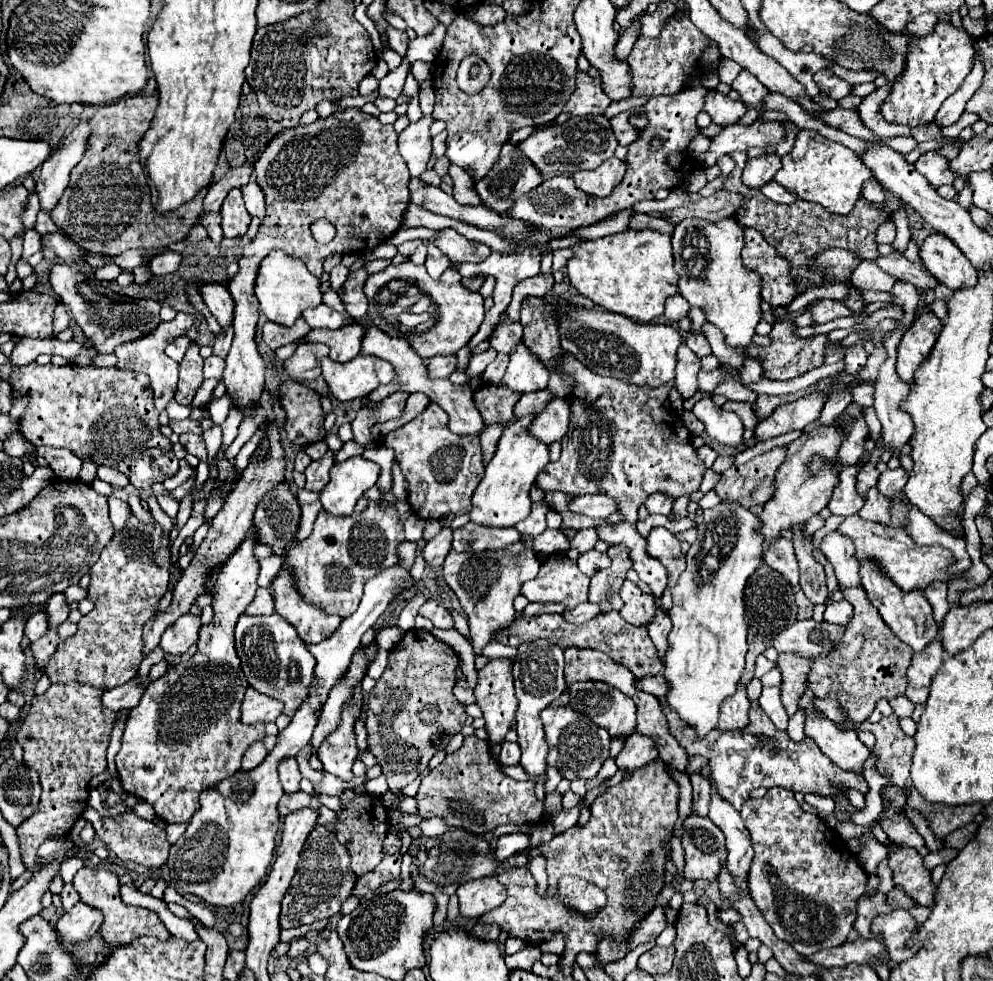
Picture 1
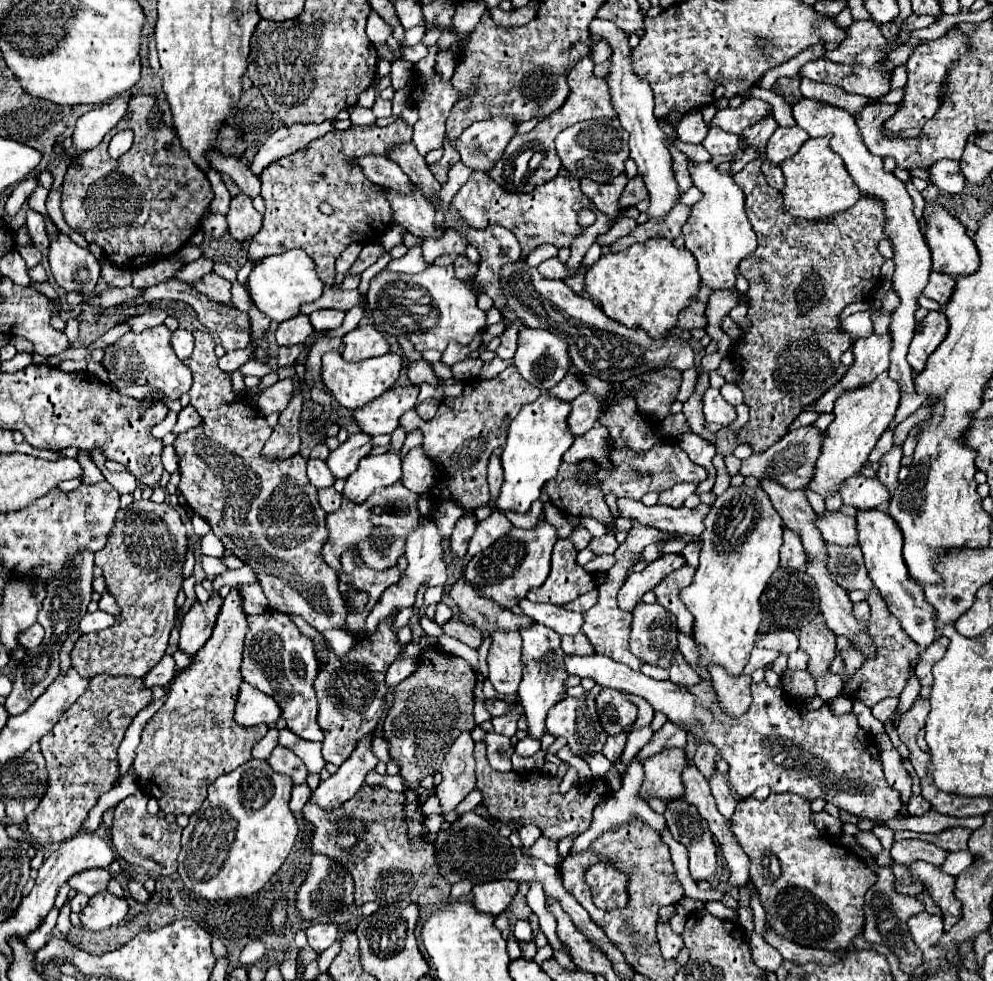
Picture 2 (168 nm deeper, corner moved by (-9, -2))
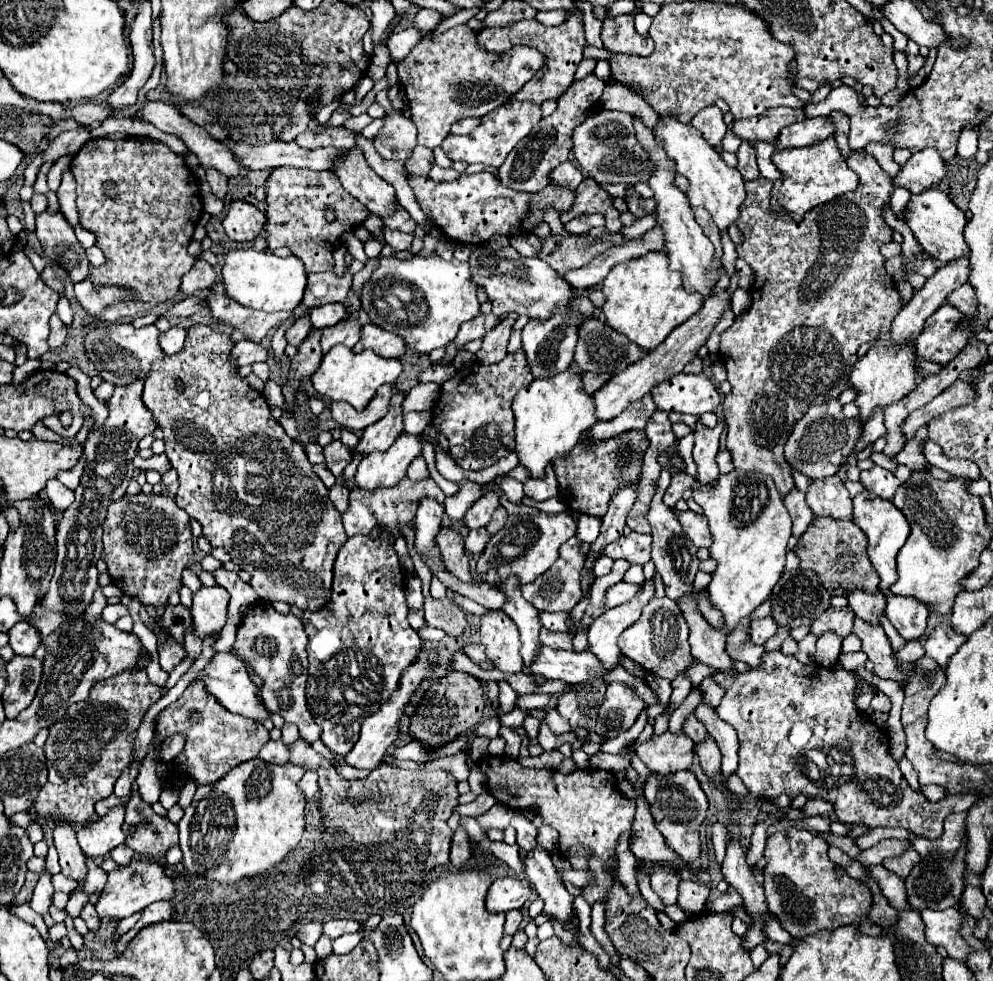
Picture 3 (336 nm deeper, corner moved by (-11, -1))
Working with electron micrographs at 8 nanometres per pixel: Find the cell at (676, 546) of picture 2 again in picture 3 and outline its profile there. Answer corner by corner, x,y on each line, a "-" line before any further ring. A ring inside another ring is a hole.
629,533
627,537
621,537
619,541
609,543
607,549
603,549
603,555
645,565
651,559
651,537
639,535
639,533

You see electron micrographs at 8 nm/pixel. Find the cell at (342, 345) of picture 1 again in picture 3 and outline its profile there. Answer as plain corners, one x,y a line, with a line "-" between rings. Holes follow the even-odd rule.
363,325
361,329
361,339
359,343
353,347
353,353
361,353
365,349
375,351
381,357
387,359
399,359
405,353
405,345
401,337
395,337
395,333
389,333
377,325

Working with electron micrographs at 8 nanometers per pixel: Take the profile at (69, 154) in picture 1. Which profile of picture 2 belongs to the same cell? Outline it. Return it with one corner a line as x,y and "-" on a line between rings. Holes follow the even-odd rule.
113,98
109,104
97,106
85,116
77,120
77,128
73,132
73,146
79,148
79,154
97,146
101,138
123,118
127,112
129,98

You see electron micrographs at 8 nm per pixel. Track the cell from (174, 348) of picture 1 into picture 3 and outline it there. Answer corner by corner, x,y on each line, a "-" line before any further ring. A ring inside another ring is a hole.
171,327
169,331
161,333
159,343
161,343
161,349
165,351
165,355
179,353
179,349
183,349
183,345
185,345
185,337
187,337
187,329
183,329
183,327

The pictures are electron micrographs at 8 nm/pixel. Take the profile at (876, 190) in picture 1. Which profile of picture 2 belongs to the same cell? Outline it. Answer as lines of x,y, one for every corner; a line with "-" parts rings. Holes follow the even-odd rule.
801,98
801,102
797,102
793,106
795,110
795,122
799,128
803,128
811,138
819,138
819,136
829,136
831,138
831,146
833,150
843,158
849,174
853,176
853,180
857,182
857,186
861,188
863,194
873,196
873,198
881,198
881,202
885,202
885,214
889,216
889,222
885,224
885,232
895,248
895,274
893,274
893,288
897,290
901,304
899,308
893,312
891,318
891,326
889,332
893,336
893,350
891,350
891,366
889,366
889,376
901,386
901,392
913,392
913,376
911,376
911,366
907,362
907,348
911,344
913,338
913,328
915,328
915,312
919,308
917,304
917,296
923,292
927,278
931,274
931,250
927,246
927,240
921,232
921,226
913,214
913,200
907,194
905,186
901,180
895,178
895,174
889,174
883,170
883,158
873,156
865,150
865,144
861,142
861,134
857,130
857,124
853,120
853,116
837,106
825,104
825,102
817,102
817,100
809,100
809,98

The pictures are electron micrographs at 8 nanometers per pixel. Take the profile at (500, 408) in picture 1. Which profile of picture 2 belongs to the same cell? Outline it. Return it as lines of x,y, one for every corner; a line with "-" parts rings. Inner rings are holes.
515,366
503,370
495,378
487,380
467,380
463,382
463,392
451,400
443,400
433,420
421,422
423,430
423,450
427,456
447,472
447,478
441,478
431,490
437,502
453,500
463,506
465,512
473,512
473,508
489,502
489,486
487,486
487,462
493,450
503,448
507,440
507,428
517,410
527,402
533,402
539,394
535,386
531,386

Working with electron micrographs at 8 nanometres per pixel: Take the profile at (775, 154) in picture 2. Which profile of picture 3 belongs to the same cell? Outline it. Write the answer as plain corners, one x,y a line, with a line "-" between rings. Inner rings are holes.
815,117
815,119
803,119
795,125
789,125
787,129
781,129
777,137
777,149
795,149
795,147
807,147
815,145
829,135
833,135
833,123
829,117

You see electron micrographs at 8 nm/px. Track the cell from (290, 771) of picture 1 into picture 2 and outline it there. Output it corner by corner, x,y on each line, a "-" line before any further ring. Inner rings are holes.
277,746
271,756
267,758
269,766
275,770
275,772
281,772
281,774
287,774
293,778
295,784
303,784
305,778
307,778
307,768
303,764
303,760
299,756
295,756
291,750
283,748
283,746

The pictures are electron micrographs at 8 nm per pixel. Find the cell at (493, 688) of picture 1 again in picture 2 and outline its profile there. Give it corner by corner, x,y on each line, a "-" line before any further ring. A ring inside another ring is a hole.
499,630
489,636
489,680
501,694
517,694
521,682
521,636
519,632

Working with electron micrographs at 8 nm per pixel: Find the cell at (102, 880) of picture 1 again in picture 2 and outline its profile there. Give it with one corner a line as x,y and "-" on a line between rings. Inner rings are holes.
93,868
93,870
83,870
81,874
75,874
73,878
69,878
69,886
75,892
97,894
97,892
105,892
105,886
107,886
109,878
111,878
109,870

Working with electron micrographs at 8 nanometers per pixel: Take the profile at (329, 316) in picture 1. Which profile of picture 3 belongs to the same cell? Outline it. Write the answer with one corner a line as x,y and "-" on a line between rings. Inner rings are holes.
331,303
331,305
321,305
311,309
309,319
315,329
325,329
331,325
337,325
345,317
345,305
343,303

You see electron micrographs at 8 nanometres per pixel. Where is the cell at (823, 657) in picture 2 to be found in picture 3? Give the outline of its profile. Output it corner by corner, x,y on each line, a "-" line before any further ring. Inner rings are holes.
829,607
825,613
821,613
813,623
811,623
811,633
815,637
821,637
823,633
827,631
833,631
837,633
839,637
847,637
851,633
851,627
853,627
853,611
849,607
843,607
843,609
835,609
835,607

